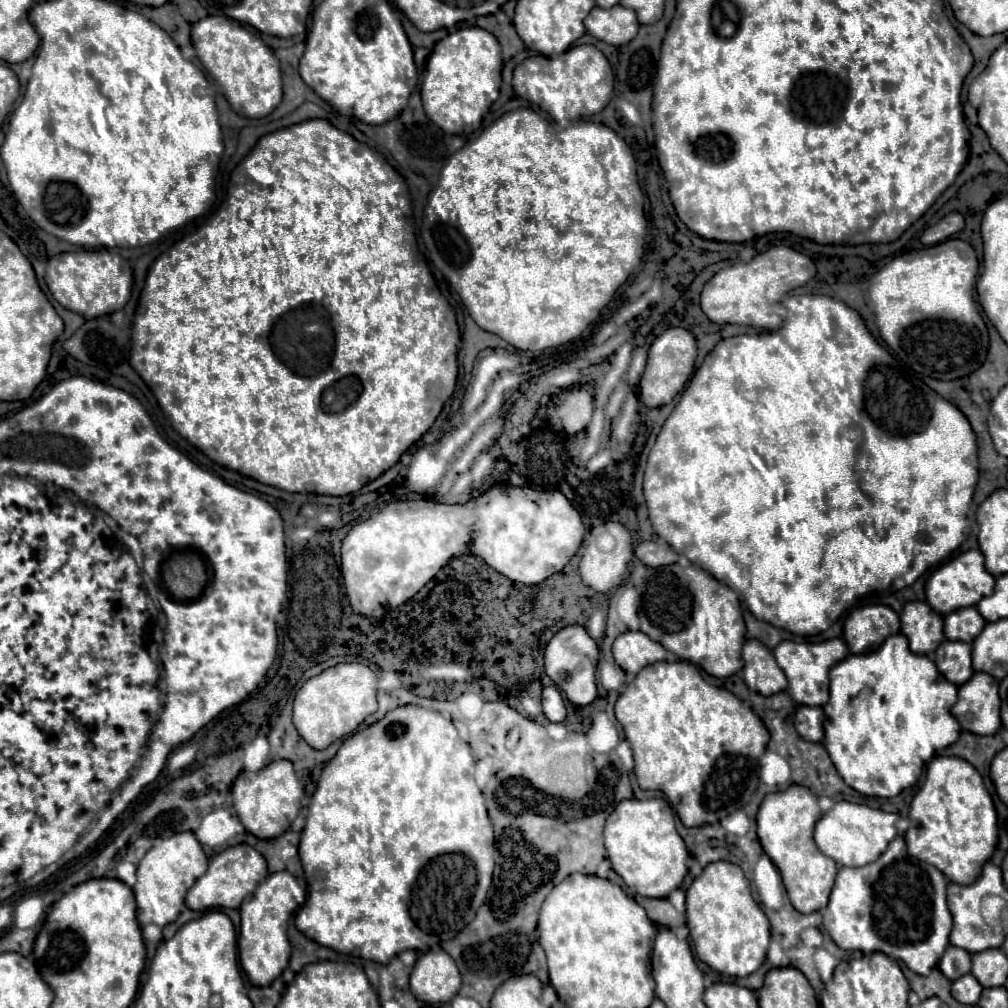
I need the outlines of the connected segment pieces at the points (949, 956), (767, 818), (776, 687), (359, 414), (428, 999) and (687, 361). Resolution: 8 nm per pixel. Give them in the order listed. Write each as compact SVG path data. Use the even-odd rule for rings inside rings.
M950 945L950 947L944 951L944 957L940 959L938 969L940 969L950 981L954 981L956 977L962 977L964 973L970 971L970 953L964 951L964 949L960 949L960 947Z
M790 785L786 791L766 795L758 811L760 843L772 863L778 867L790 903L800 913L814 913L828 905L828 897L838 871L836 861L820 853L812 839L814 825L820 815L822 811L818 807L818 797L802 785Z
M748 639L742 649L744 659L744 681L760 695L774 695L786 689L788 681L784 671L776 665L772 653L756 639Z
M308 119L296 125L290 125L286 129L274 131L264 135L256 147L250 151L250 155L246 157L246 163L242 161L230 175L230 183L228 183L228 197L222 203L222 207L202 225L198 227L194 233L184 236L178 243L174 244L166 253L162 253L154 265L148 271L146 277L146 285L144 285L144 297L138 303L138 313L134 315L134 323L132 323L132 353L130 353L130 365L138 371L138 375L146 381L146 385L154 391L166 419L170 421L170 425L184 437L188 439L194 447L198 447L202 453L206 453L214 463L224 465L228 469L240 471L242 475L248 475L264 485L270 487L278 487L290 493L318 493L318 495L348 495L348 493L356 493L360 487L364 487L366 483L374 481L376 477L380 477L384 471L388 471L392 465L398 463L400 455L412 445L416 443L428 429L430 425L436 421L436 417L442 411L442 405L448 401L448 397L454 391L456 385L456 375L458 375L458 341L460 341L460 329L456 323L456 315L452 311L452 307L448 305L448 301L440 295L438 287L435 283L432 273L428 271L424 259L420 257L422 253L418 251L416 242L413 220L412 207L410 206L410 195L406 193L407 186L403 177L375 150L356 141L350 133L340 131L338 127L334 127L330 121L326 119Z
M428 951L418 957L412 975L412 995L428 1005L450 1001L460 989L462 977L446 951Z
M670 327L662 335L658 335L650 347L648 365L640 379L642 401L648 407L662 407L662 405L670 403L684 389L686 381L692 377L694 361L696 361L696 339L688 329Z

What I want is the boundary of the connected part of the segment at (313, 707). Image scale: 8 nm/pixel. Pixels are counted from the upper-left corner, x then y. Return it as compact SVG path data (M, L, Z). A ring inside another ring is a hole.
M340 663L340 665L324 669L316 677L310 677L302 685L302 689L294 697L292 723L294 723L296 731L298 731L298 735L312 749L326 749L332 741L350 735L376 709L378 709L378 705L376 705L376 675L374 675L374 671L370 667L366 667L366 665L360 665L360 663Z

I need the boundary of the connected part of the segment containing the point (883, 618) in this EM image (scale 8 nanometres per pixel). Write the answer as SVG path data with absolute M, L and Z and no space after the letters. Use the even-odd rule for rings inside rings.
M868 605L850 613L844 621L844 641L854 655L882 645L886 637L900 631L898 615L886 605Z

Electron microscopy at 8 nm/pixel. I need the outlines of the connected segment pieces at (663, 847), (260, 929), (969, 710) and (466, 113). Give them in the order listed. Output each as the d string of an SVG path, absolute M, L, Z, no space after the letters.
M624 799L606 819L604 845L612 869L642 897L668 897L688 871L688 849L674 827L672 807L664 799Z
M288 871L269 873L268 877L258 885L256 893L246 899L240 907L240 939L238 939L238 957L240 965L248 977L248 981L256 987L270 985L286 967L290 959L290 943L288 943L288 919L306 901L306 891L298 885L296 877Z
M974 673L958 687L958 701L952 715L964 731L976 735L994 735L1000 729L998 681L988 673Z
M466 27L436 43L423 73L422 103L426 115L446 133L468 135L480 128L484 113L498 99L502 71L500 43L482 27Z

